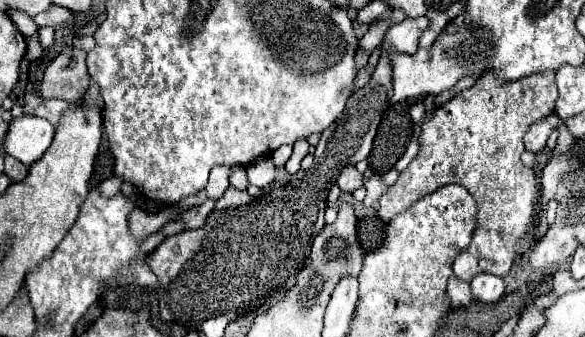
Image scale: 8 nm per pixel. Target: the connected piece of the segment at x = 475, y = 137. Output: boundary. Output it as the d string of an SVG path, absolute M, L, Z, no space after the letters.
M554 71L534 73L526 79L518 79L518 83L506 83L506 87L500 87L494 75L484 75L482 79L478 79L468 91L456 95L452 101L436 109L432 119L422 123L420 153L400 173L398 181L390 187L390 195L380 197L380 211L378 211L380 219L384 223L392 221L394 217L410 209L418 199L426 197L426 193L432 193L444 185L450 183L462 185L474 197L478 205L478 215L476 215L476 227L470 245L464 251L460 251L454 259L454 275L462 281L472 281L480 273L492 273L500 277L506 275L514 263L516 241L528 235L530 225L536 221L536 205L540 195L534 171L524 167L520 161L520 155L524 153L522 137L532 123L554 113L556 99L558 99L558 89L554 81Z

